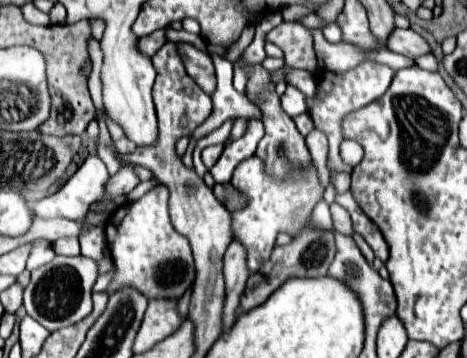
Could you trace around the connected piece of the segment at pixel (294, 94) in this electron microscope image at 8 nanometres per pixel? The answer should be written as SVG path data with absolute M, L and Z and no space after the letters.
M288 87L286 93L282 95L282 109L290 117L296 117L306 111L306 97L300 91L294 91L294 87Z

